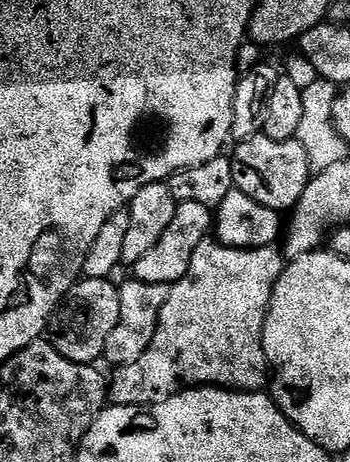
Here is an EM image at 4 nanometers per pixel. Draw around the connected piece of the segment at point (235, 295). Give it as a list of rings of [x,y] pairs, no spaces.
[[[208,241],[197,245],[197,253],[193,253],[193,261],[189,261],[189,273],[181,281],[170,284],[171,292],[161,309],[161,317],[157,321],[157,333],[153,333],[153,341],[137,361],[124,367],[114,368],[109,379],[109,399],[117,407],[151,407],[155,403],[165,401],[177,393],[186,391],[188,387],[226,387],[232,391],[263,391],[269,383],[269,364],[263,348],[263,326],[267,310],[273,297],[273,289],[281,277],[285,266],[285,255],[278,246],[256,247],[253,251],[242,251],[236,247],[227,247],[218,241]]]

